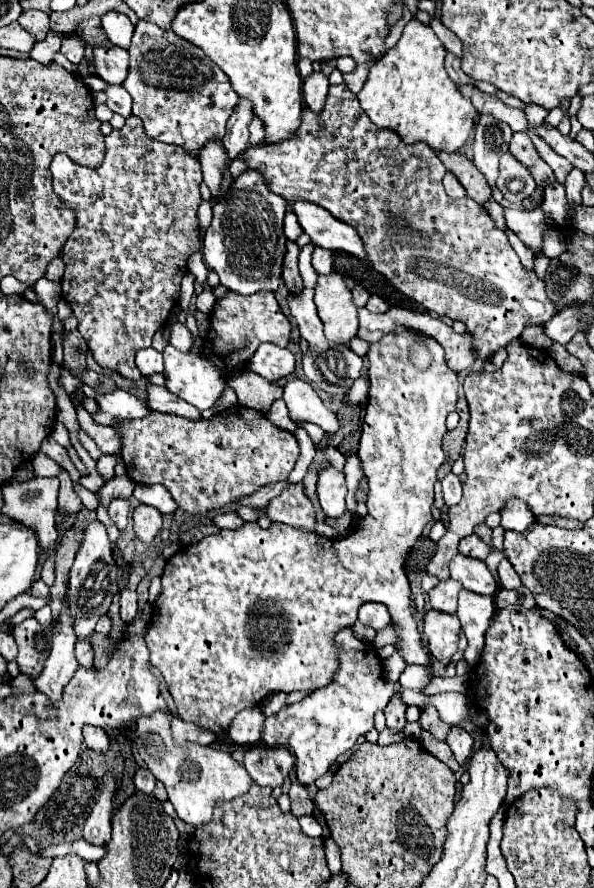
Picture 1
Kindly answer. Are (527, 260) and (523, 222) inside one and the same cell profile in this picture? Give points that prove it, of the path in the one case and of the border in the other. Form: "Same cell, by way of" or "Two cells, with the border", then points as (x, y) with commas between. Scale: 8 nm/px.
Two cells, with the border (506, 227), (510, 227), (513, 231), (518, 232), (519, 237), (528, 244), (536, 256)

